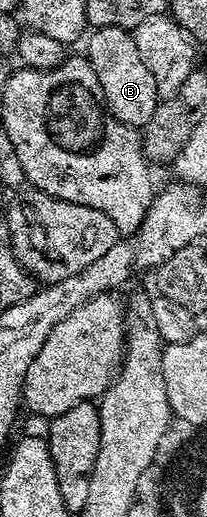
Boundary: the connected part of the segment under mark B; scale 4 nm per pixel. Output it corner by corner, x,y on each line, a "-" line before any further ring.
98,27
91,34
87,36
86,58
98,77
98,85
102,85
106,110
126,126
143,129
154,117
158,96
150,69
138,57
138,45
134,45
131,34
123,27

